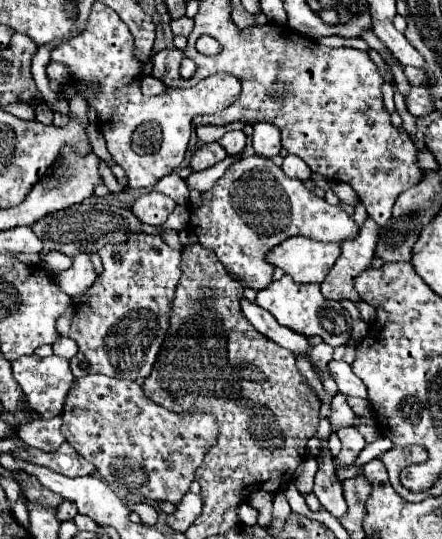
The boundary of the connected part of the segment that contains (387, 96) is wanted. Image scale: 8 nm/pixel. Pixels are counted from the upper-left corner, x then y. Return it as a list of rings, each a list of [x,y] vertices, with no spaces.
[[[381,71],[381,75],[385,77],[385,87],[383,87],[383,101],[385,105],[385,109],[387,109],[387,113],[389,115],[393,115],[395,113],[395,105],[393,105],[393,91],[391,91],[391,85],[389,85],[389,75],[385,73],[385,71]]]

